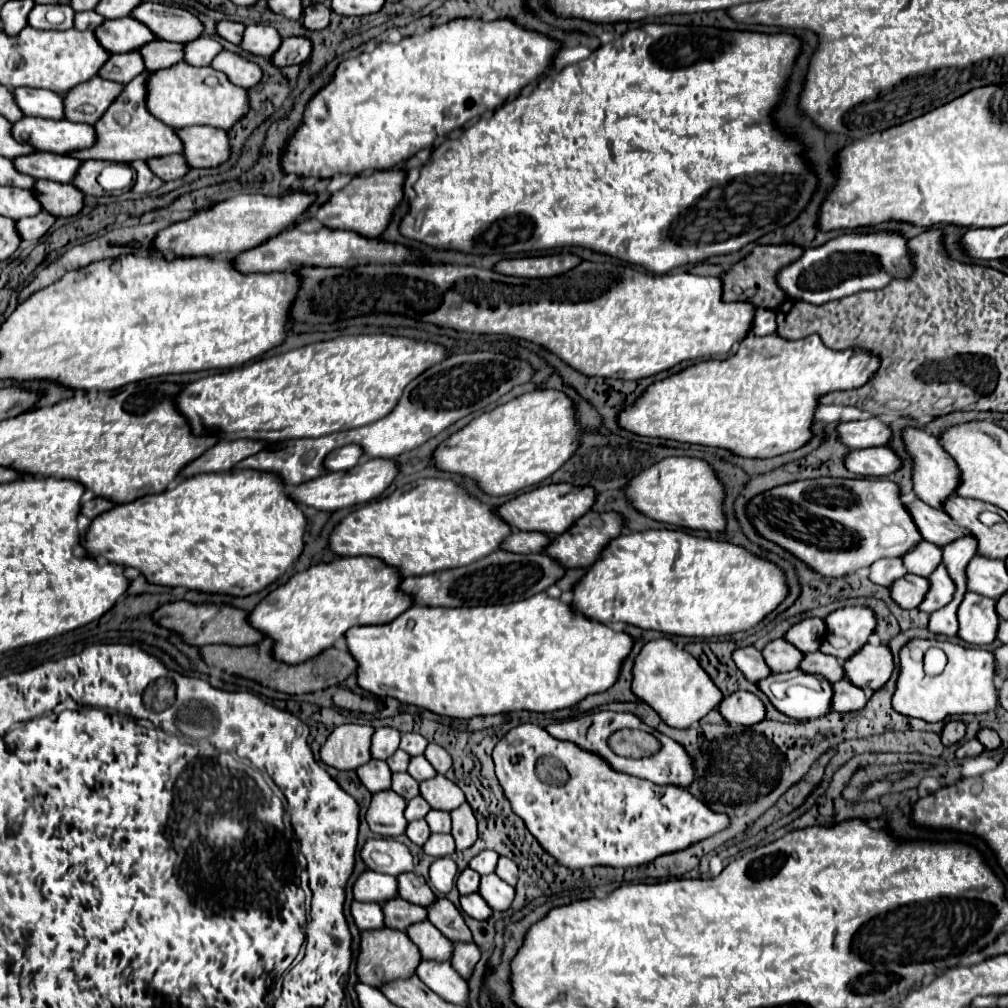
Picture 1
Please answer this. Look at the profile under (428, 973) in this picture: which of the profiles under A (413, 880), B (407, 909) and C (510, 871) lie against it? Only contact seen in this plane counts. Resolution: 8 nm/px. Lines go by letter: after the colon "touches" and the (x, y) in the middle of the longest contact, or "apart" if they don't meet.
A: apart
B: apart
C: apart

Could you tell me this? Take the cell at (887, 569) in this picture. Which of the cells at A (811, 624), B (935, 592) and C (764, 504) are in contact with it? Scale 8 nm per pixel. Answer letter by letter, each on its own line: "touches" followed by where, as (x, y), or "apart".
A: apart
B: apart
C: touches (884, 557)

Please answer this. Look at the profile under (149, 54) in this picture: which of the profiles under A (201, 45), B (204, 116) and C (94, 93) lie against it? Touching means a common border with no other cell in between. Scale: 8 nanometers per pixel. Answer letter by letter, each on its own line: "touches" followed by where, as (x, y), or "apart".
A: touches (182, 53)
B: touches (167, 66)
C: apart

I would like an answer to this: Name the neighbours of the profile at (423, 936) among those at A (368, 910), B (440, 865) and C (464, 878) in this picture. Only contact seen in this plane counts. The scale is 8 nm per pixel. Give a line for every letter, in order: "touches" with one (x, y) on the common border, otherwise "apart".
A: apart
B: apart
C: apart

